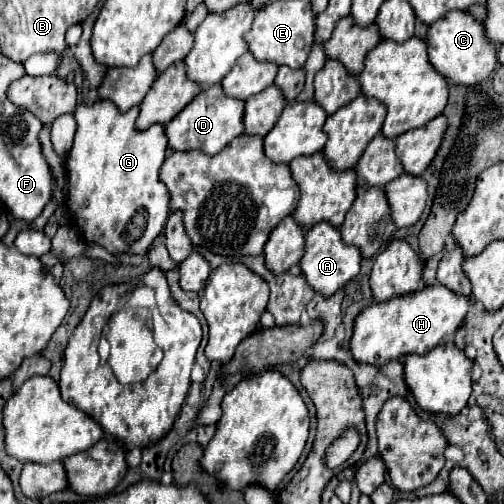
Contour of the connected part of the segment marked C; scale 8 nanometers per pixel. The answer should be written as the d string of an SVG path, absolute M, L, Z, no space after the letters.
M448 11L444 17L434 21L426 33L428 41L428 59L432 67L452 79L454 83L474 87L486 81L498 63L498 47L484 37L484 27L468 11Z

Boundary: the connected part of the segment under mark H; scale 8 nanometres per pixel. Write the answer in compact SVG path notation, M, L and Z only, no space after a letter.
M440 285L424 287L422 291L396 297L386 303L372 303L354 319L350 357L362 365L382 367L388 361L400 361L408 353L428 353L442 341L444 335L454 333L462 325L468 307L468 299L460 299Z

